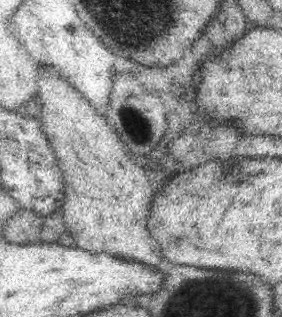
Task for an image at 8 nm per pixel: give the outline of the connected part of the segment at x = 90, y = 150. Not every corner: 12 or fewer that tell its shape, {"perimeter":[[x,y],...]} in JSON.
{"perimeter":[[38,67],[74,245],[150,269],[156,185],[112,124]]}

